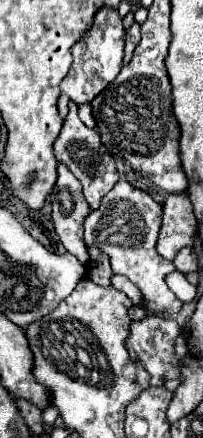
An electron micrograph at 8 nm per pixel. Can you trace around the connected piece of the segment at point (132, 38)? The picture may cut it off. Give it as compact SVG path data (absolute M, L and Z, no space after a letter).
M133 23L133 27L127 31L127 41L125 41L125 57L123 57L123 65L127 65L133 57L133 49L139 43L139 25Z

